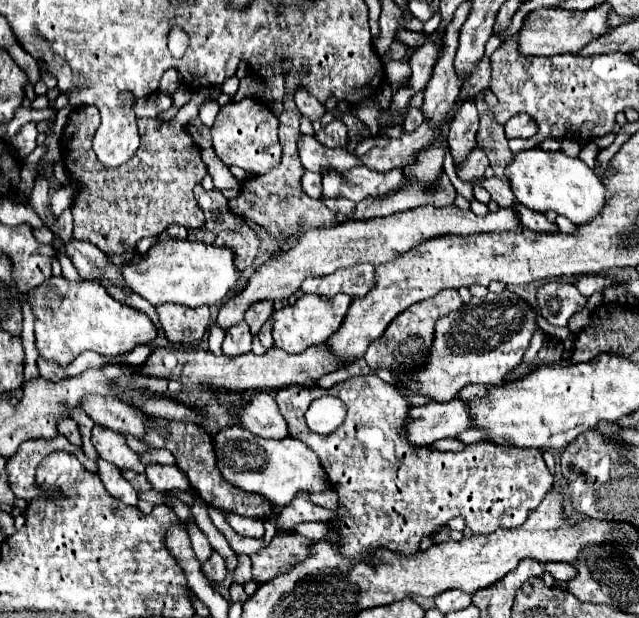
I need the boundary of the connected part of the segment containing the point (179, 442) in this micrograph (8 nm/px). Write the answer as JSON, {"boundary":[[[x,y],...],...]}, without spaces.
{"boundary":[[[164,418],[156,420],[148,428],[148,434],[144,436],[144,442],[148,442],[154,448],[166,448],[176,456],[176,466],[188,476],[192,490],[196,496],[200,496],[208,506],[218,508],[222,512],[238,512],[240,516],[248,518],[258,518],[258,520],[268,520],[272,514],[272,502],[264,500],[264,496],[256,492],[240,492],[238,488],[232,488],[232,484],[226,484],[226,480],[220,476],[220,470],[216,468],[216,454],[214,454],[214,442],[208,432],[204,432],[202,426],[198,424],[188,424],[188,422],[168,422]]]}

